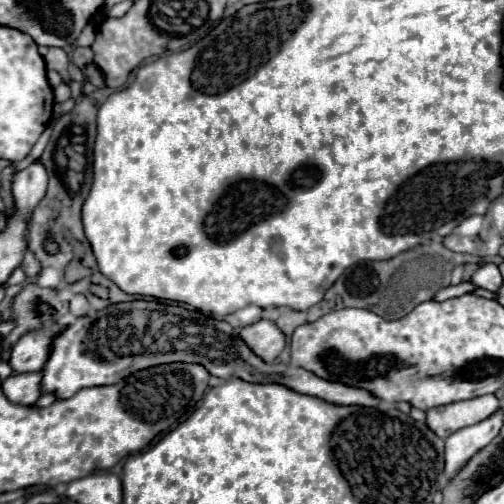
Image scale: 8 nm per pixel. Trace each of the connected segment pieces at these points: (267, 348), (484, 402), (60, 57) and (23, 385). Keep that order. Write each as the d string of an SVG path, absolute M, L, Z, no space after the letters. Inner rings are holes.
M259 320L251 326L241 328L239 336L267 364L271 364L285 348L285 336L271 320Z
M493 394L471 398L471 400L461 400L461 402L453 402L447 406L427 410L427 426L435 434L439 434L439 438L445 440L449 434L465 426L473 426L481 422L483 418L489 418L499 408L501 404Z
M51 48L49 52L47 52L47 56L45 56L45 64L47 64L47 68L49 70L55 70L55 72L59 72L61 74L61 78L63 78L63 82L71 82L71 78L69 78L69 74L67 74L67 54L61 50L61 48Z
M41 372L33 374L17 374L9 376L1 382L1 390L9 402L15 402L19 406L31 406L41 396Z

